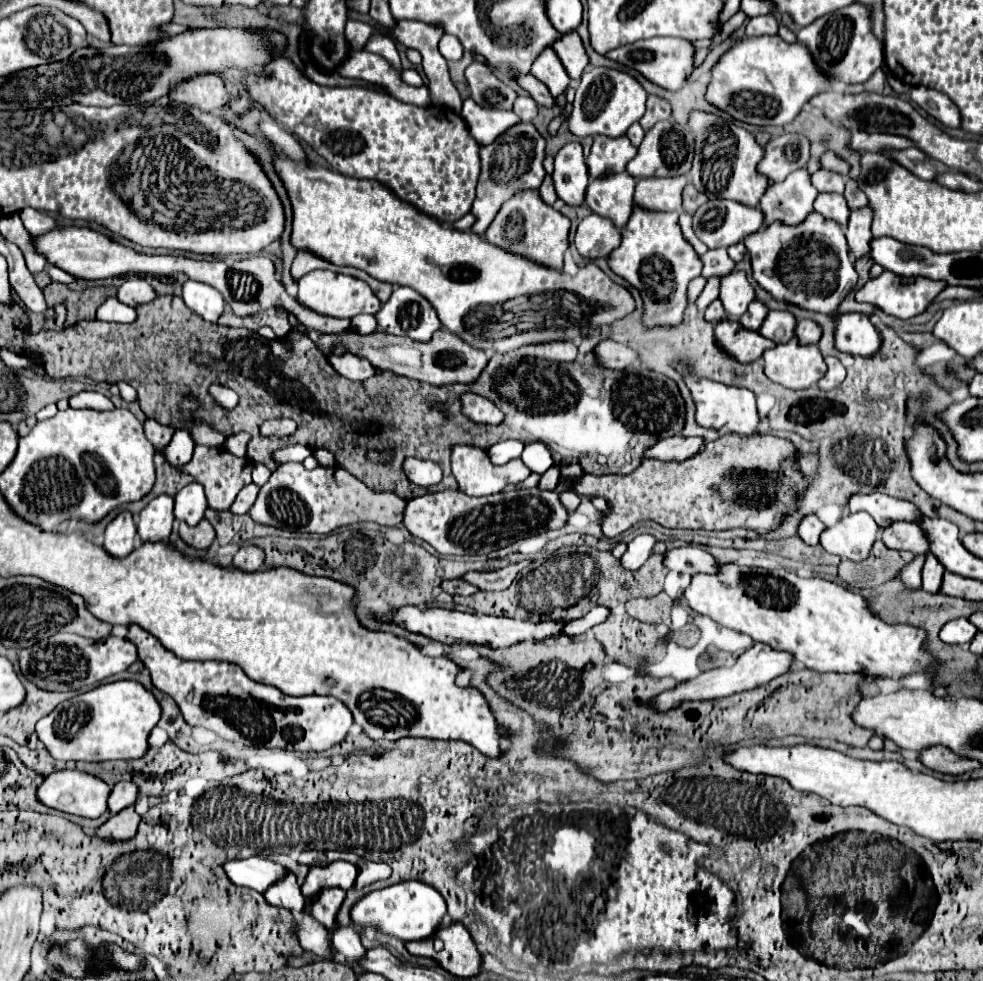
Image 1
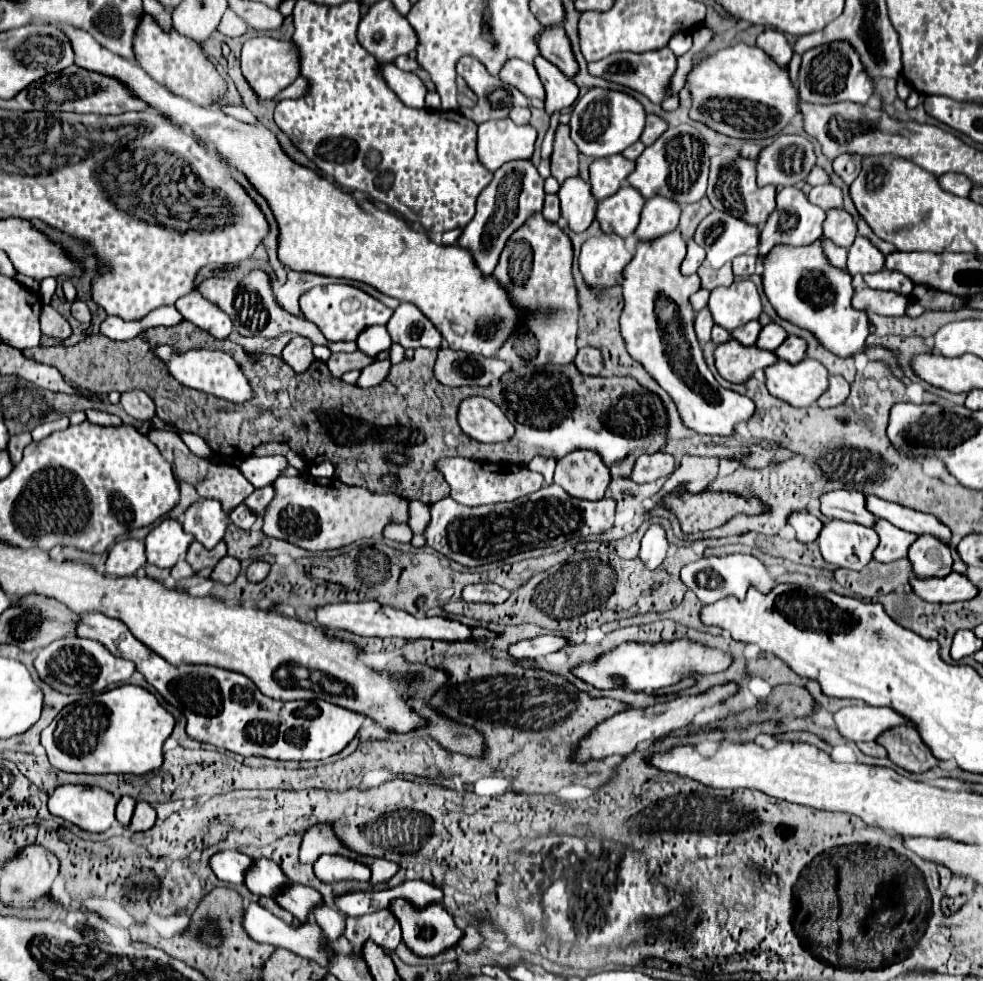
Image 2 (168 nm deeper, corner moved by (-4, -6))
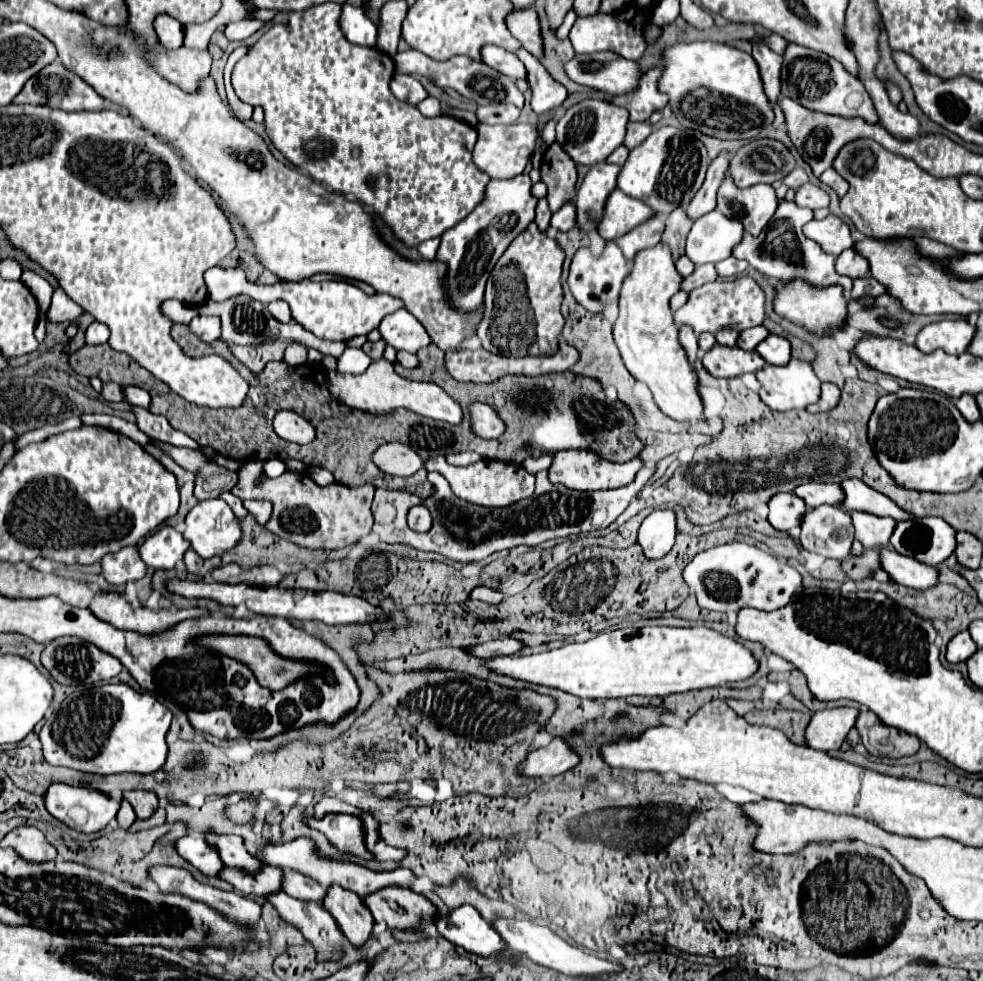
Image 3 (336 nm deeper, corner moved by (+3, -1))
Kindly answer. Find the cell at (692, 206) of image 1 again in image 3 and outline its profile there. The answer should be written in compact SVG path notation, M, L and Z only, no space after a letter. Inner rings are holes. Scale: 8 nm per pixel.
M675 209L671 215L667 215L661 241L671 249L675 261L677 261L677 257L685 255L685 239L687 239L691 225L693 225L693 221L685 215L683 209Z

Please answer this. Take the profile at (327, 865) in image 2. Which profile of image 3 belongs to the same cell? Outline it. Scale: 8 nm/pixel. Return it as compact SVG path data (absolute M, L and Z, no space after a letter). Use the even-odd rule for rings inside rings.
M309 809L305 813L305 823L317 831L321 831L337 849L345 853L359 855L363 859L371 859L373 855L365 849L365 829L363 821L355 815L327 813L323 819L317 819Z

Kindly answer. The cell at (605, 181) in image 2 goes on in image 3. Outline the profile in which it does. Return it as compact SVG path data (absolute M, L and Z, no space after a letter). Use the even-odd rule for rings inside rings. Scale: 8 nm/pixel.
M597 163L585 175L585 179L577 191L577 199L575 199L577 227L583 233L597 229L597 225L601 223L601 215L605 211L605 201L611 195L611 191L617 187L619 171L621 171L619 165Z

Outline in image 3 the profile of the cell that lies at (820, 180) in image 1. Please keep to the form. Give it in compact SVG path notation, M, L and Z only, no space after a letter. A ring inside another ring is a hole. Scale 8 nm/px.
M805 183L795 191L795 203L799 207L809 207L809 209L819 209L819 207L827 207L829 205L829 195L819 189L813 183Z

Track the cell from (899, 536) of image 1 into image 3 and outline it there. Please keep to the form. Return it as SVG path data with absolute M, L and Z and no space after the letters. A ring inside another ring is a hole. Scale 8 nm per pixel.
M851 513L855 539L863 543L865 549L877 549L879 545L889 547L889 537L895 529L895 521L891 517L877 517L871 513Z

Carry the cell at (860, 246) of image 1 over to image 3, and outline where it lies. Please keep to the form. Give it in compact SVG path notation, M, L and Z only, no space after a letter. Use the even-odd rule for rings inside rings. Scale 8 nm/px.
M847 249L837 257L837 265L835 265L839 275L847 275L851 279L859 279L859 277L869 277L869 263L865 261L865 257L861 257L855 249Z

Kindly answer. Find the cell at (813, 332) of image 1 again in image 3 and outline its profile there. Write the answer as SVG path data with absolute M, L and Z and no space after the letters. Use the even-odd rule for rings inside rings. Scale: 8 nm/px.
M769 335L765 341L761 341L761 345L757 345L755 351L771 365L785 365L791 359L791 345L779 335Z

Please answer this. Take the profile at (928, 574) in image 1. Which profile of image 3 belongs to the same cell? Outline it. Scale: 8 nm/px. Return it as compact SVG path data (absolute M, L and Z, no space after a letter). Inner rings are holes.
M921 517L897 523L891 545L925 565L943 563L955 549L955 531L939 517Z

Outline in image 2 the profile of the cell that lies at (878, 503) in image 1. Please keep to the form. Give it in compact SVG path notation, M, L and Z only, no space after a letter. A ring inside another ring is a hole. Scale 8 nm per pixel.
M834 490L820 498L822 514L828 518L860 522L862 526L872 526L876 516L866 508L866 498L856 490Z

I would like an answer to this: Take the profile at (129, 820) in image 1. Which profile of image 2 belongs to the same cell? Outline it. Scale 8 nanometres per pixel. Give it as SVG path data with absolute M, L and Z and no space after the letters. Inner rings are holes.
M138 802L128 830L130 832L146 832L146 830L150 830L154 826L154 822L156 822L154 808L150 804L146 804L146 802Z

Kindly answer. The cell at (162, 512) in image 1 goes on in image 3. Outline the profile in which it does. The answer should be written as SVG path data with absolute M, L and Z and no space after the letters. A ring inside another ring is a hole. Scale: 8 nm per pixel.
M163 527L145 539L145 543L139 547L139 553L147 567L175 569L183 561L187 549L189 541L185 541L181 533L177 533L173 527Z

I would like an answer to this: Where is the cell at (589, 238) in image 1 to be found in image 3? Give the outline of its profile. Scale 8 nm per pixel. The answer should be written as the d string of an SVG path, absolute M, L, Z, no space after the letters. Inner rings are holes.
M607 241L607 247L601 253L601 257L595 257L589 249L579 249L575 253L573 263L571 263L571 271L569 271L569 289L575 297L575 301L579 305L583 305L587 311L603 313L609 305L617 303L621 283L627 275L629 275L627 259L623 257L621 249L613 241Z

